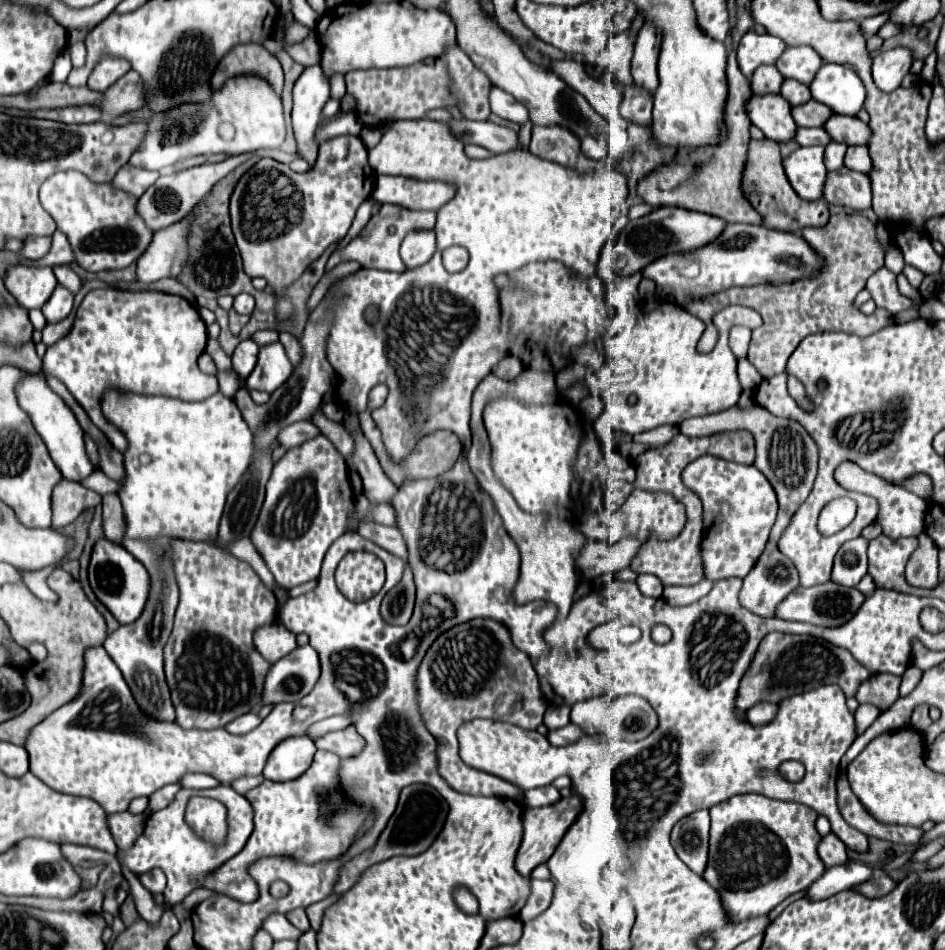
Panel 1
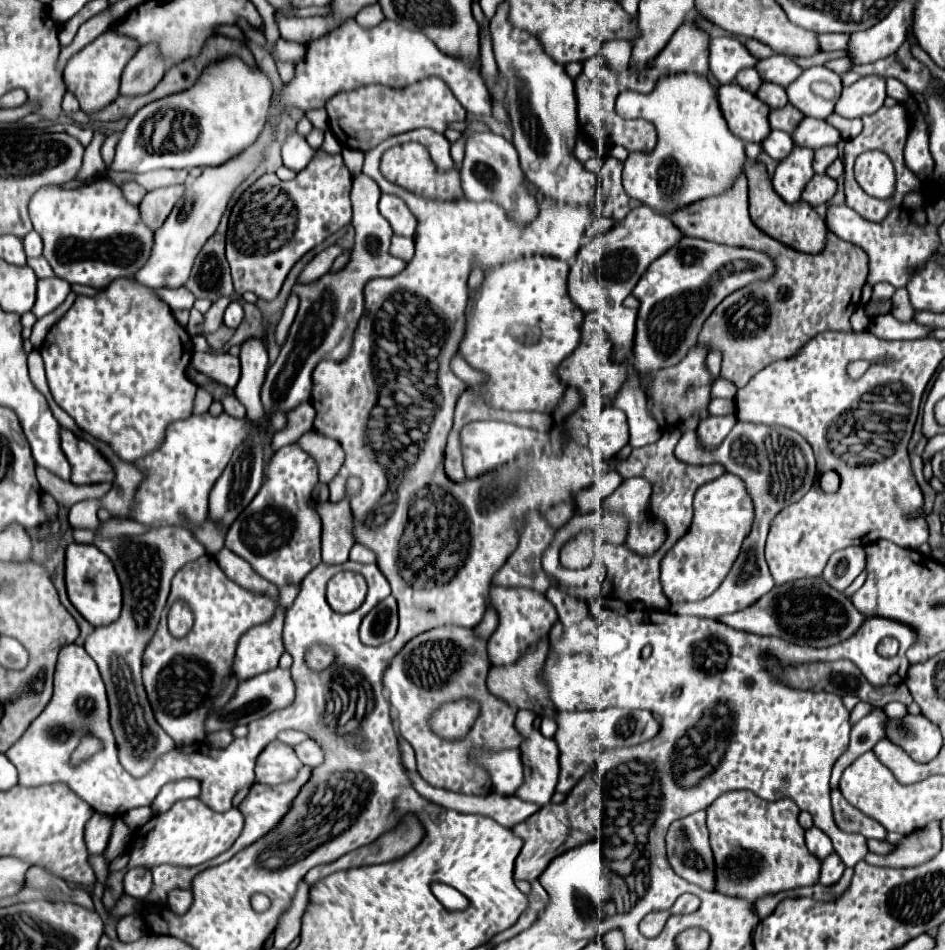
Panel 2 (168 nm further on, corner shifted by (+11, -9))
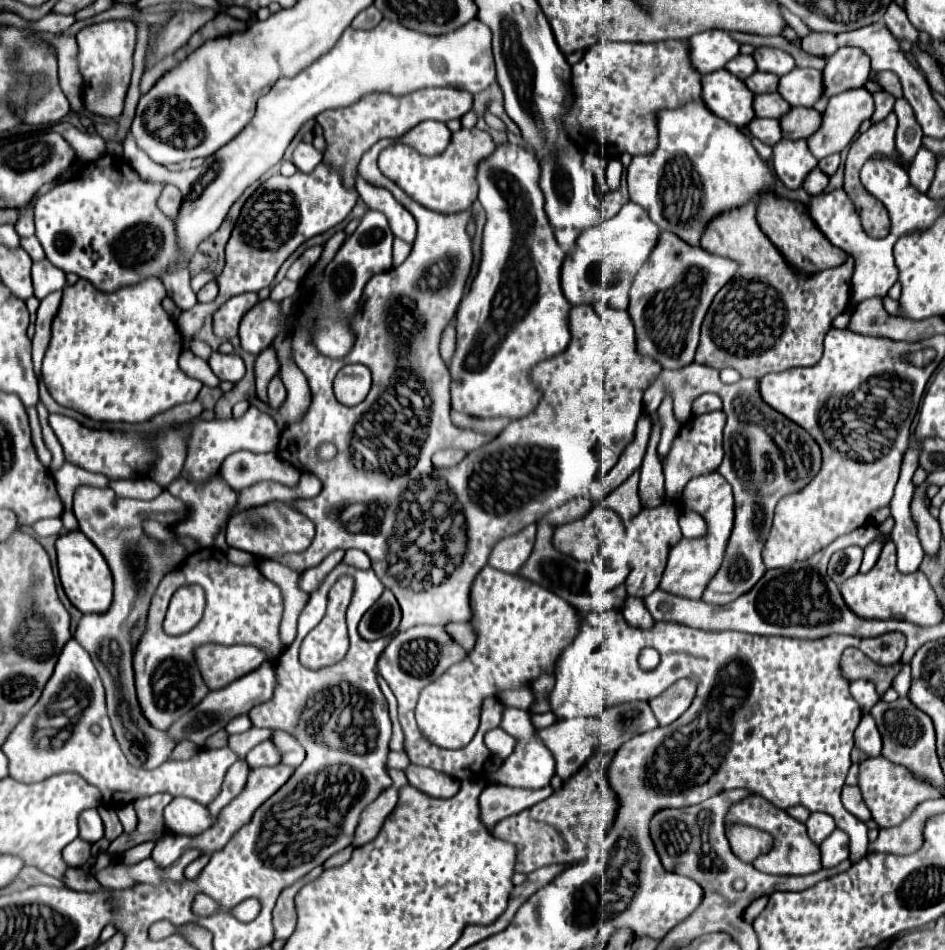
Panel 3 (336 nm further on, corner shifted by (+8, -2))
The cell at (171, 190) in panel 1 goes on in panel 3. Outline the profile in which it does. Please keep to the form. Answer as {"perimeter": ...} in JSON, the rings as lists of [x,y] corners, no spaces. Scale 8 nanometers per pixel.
{"perimeter":[[[166,184],[164,190],[162,190],[162,194],[160,194],[160,198],[158,198],[160,210],[162,210],[166,216],[174,218],[176,212],[178,212],[178,208],[180,208],[180,202],[182,202],[180,190],[178,190],[174,184]]]}

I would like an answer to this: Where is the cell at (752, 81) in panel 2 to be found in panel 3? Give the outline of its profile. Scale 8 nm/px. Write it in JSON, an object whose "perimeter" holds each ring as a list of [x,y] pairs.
{"perimeter":[[[738,54],[738,58],[734,58],[732,62],[728,62],[728,68],[734,76],[738,76],[740,80],[752,76],[756,72],[756,62],[752,56],[746,56],[746,54]]]}

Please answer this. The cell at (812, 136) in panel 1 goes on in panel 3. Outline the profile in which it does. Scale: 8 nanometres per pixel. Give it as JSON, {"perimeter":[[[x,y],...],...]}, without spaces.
{"perimeter":[[[756,118],[750,126],[748,126],[750,134],[760,138],[764,144],[774,146],[776,142],[782,140],[782,130],[780,130],[780,122],[778,120],[766,120],[766,118]]]}

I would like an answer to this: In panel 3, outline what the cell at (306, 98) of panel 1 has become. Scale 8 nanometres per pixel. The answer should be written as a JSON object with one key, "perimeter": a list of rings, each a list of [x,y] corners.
{"perimeter":[[[300,142],[292,154],[292,162],[300,172],[312,172],[324,158],[322,150],[316,150],[312,144],[308,142]]]}

